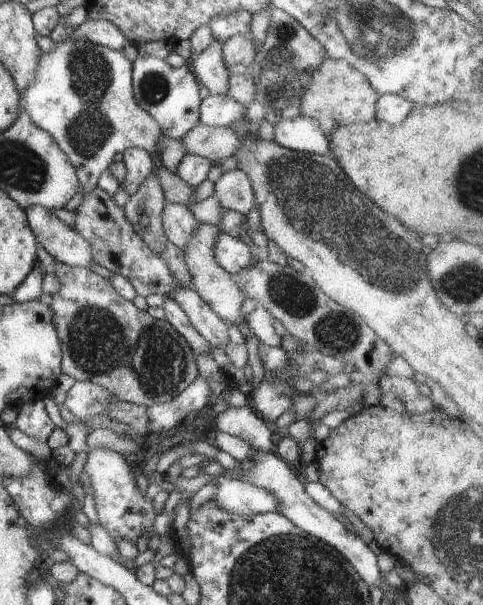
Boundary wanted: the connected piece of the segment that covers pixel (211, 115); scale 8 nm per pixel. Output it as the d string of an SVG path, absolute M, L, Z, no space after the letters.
M209 95L199 105L199 123L209 127L229 127L246 119L247 109L231 96Z

